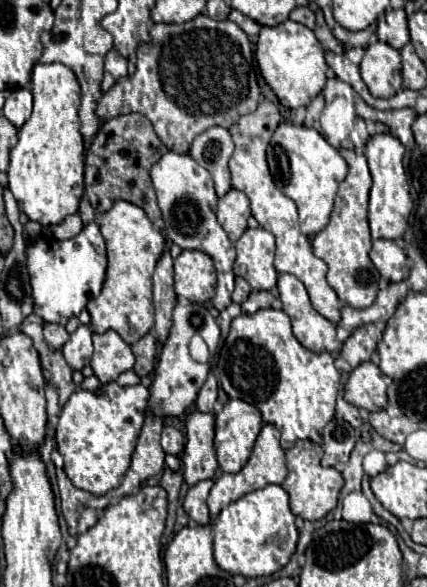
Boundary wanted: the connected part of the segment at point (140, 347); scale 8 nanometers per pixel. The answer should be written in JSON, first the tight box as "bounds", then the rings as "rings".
{"bounds":[132,333,158,377],"rings":[[[152,333],[144,335],[140,341],[132,343],[132,353],[136,357],[134,363],[134,371],[138,377],[146,377],[152,373],[154,363],[156,363],[156,355],[158,355],[158,345]]]}

